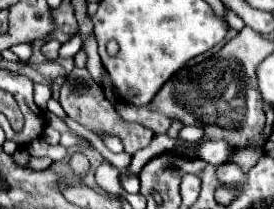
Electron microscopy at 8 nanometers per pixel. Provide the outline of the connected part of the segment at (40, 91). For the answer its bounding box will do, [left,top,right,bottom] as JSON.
[35,85,51,111]

